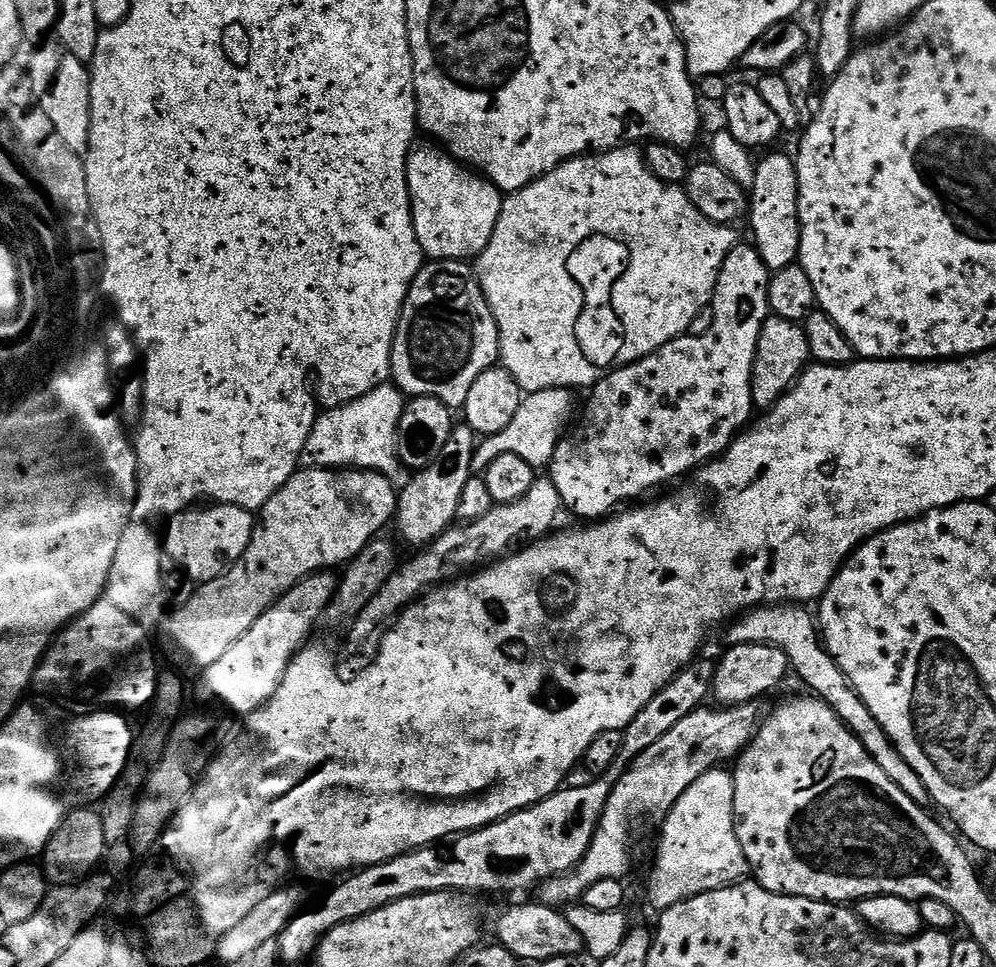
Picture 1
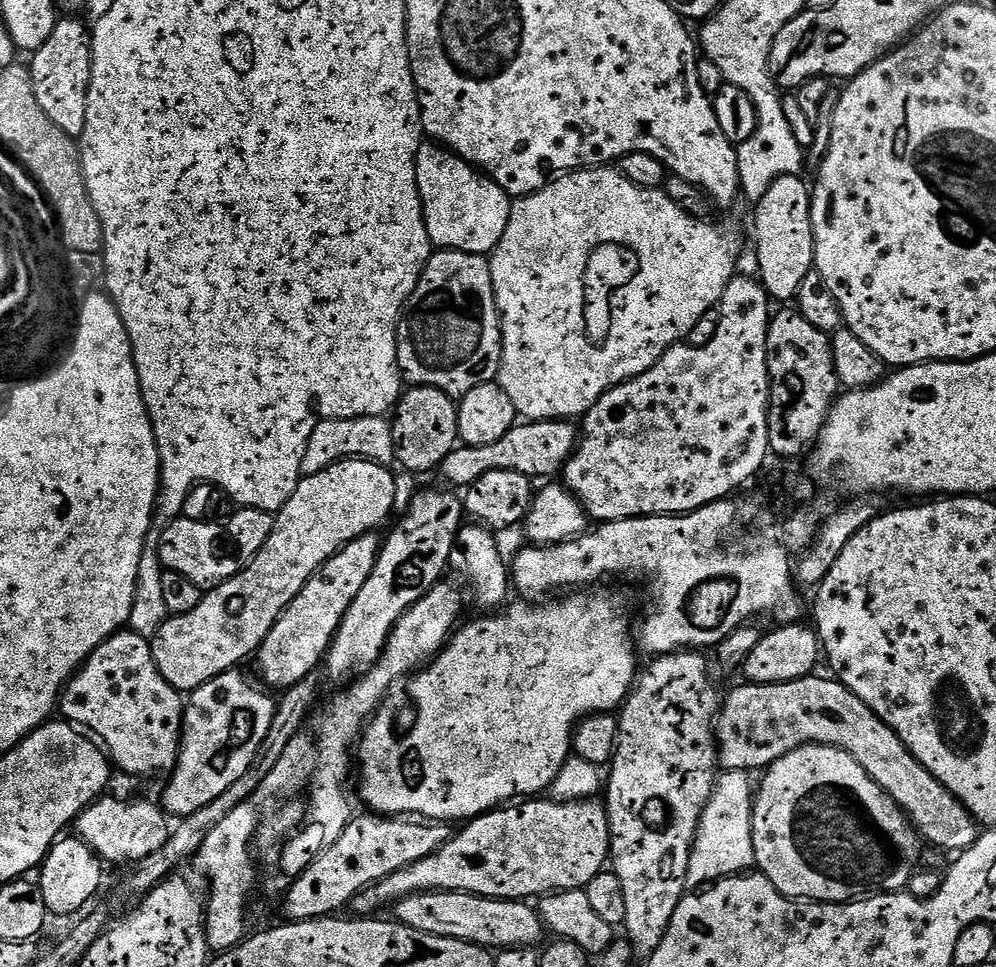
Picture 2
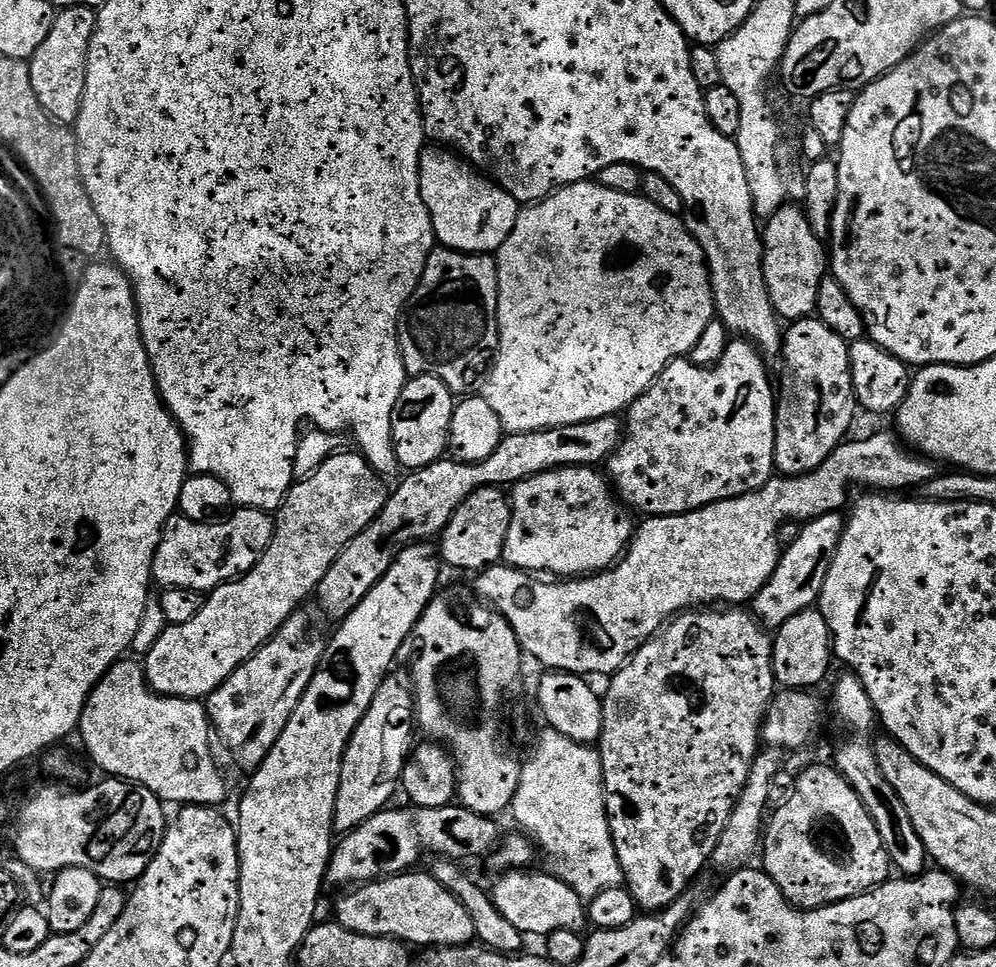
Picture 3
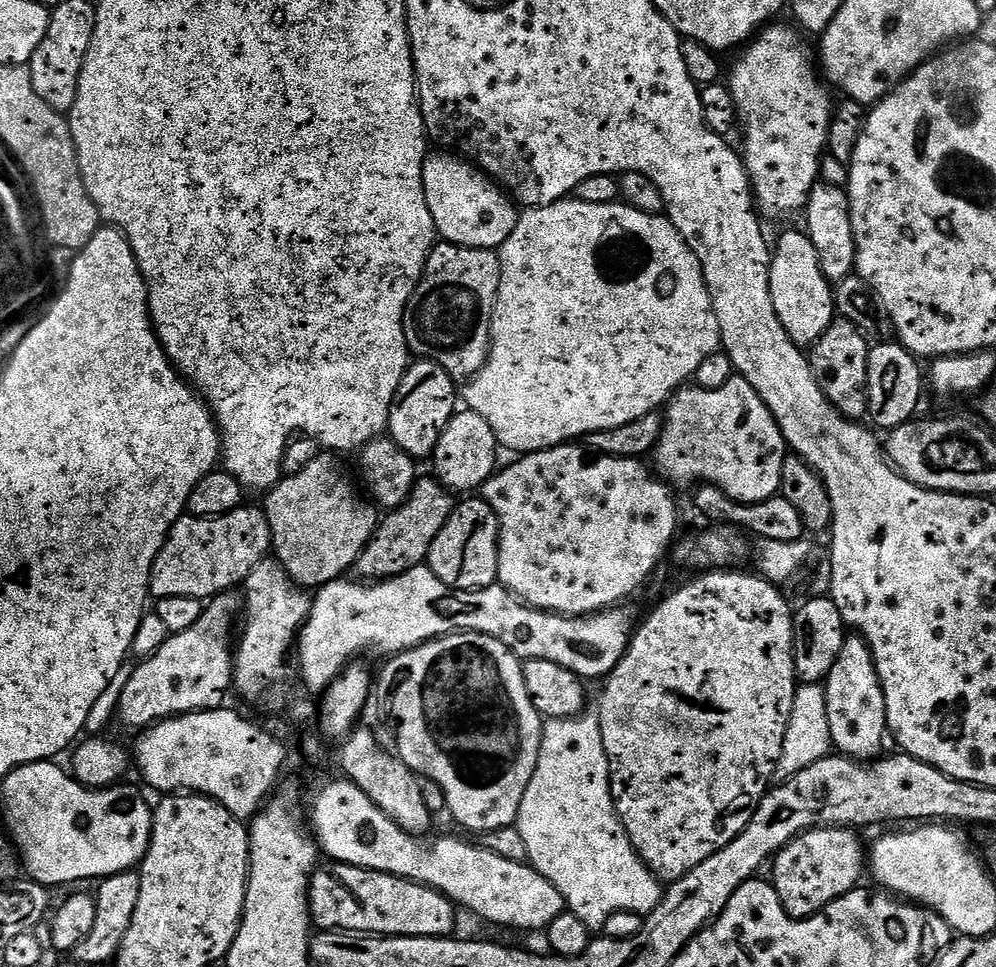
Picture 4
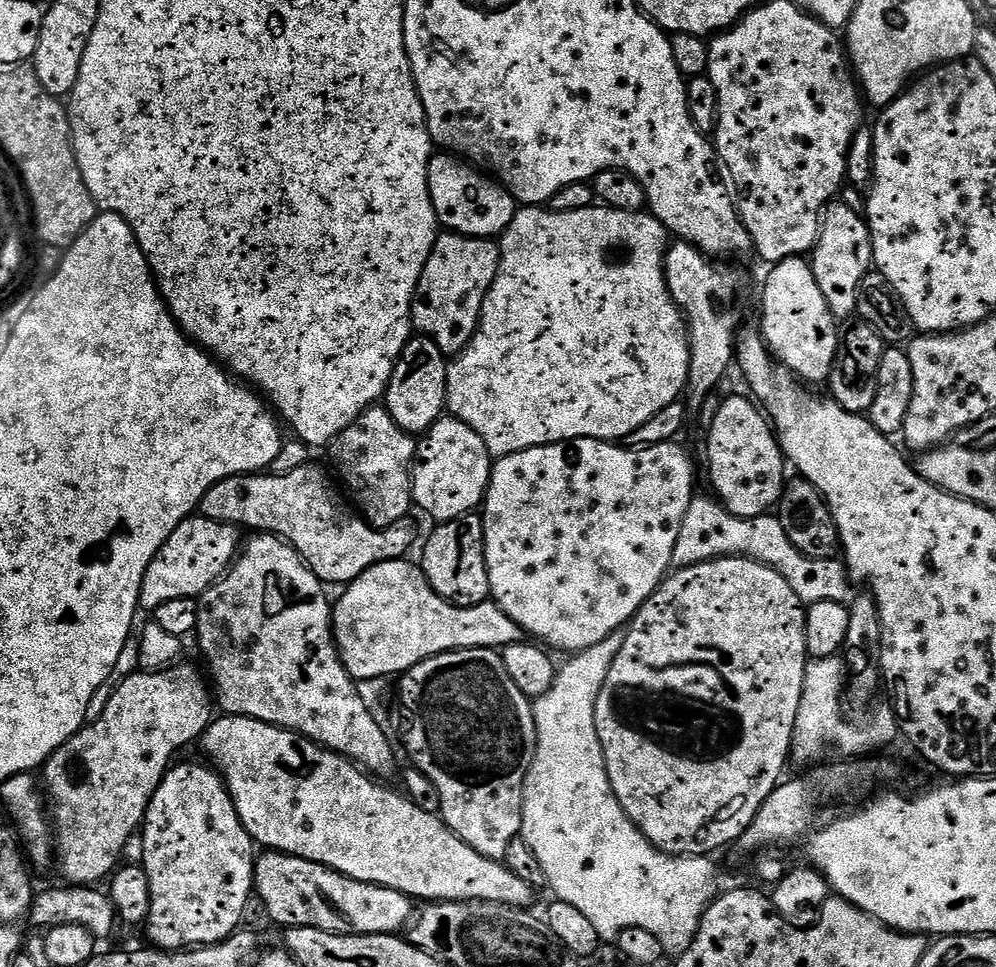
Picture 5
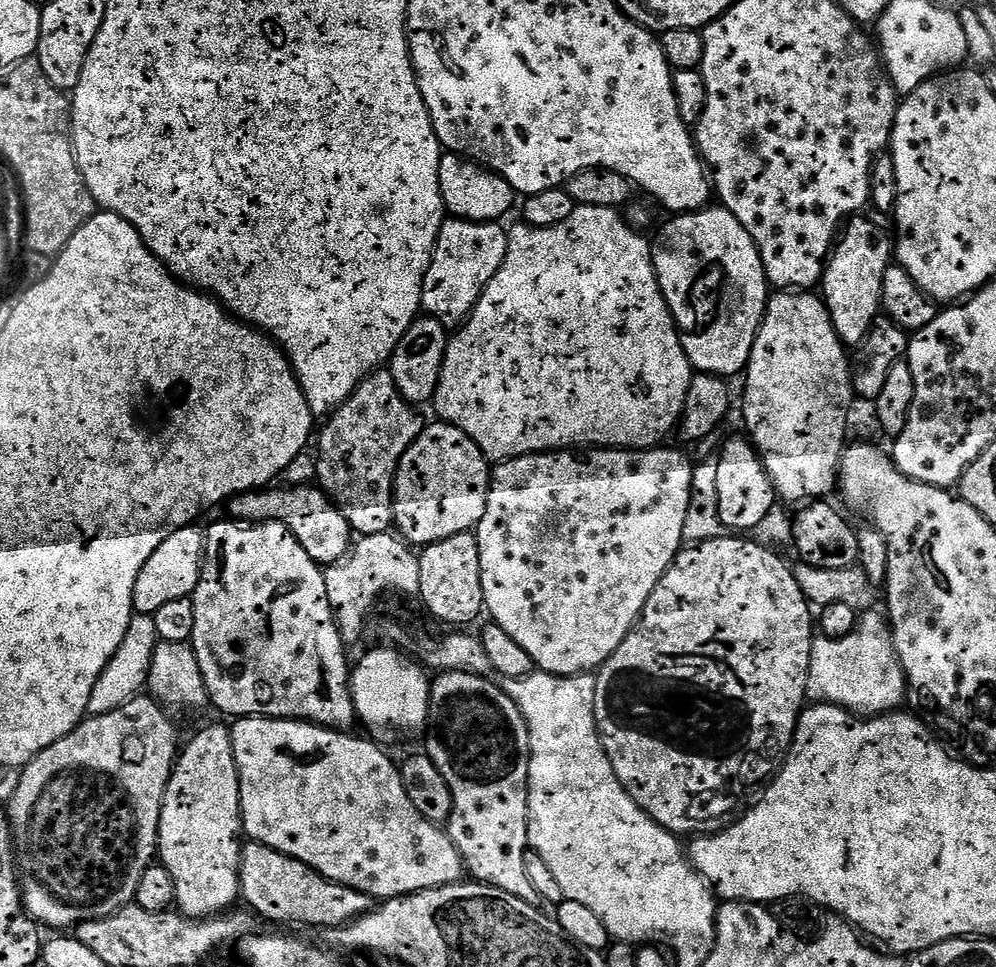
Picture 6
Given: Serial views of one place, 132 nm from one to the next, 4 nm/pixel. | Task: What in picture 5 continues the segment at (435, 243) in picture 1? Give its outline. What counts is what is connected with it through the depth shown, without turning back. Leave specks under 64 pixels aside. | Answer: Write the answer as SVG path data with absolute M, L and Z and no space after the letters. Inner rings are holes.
M455 154L433 155L428 164L428 189L437 221L447 231L459 232L462 236L499 237L518 211L517 200L503 184Z

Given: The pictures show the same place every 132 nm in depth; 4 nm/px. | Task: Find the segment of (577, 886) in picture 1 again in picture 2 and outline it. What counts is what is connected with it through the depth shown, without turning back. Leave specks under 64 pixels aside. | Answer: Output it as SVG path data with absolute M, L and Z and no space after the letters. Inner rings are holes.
M813 674L781 684L744 682L741 685L729 696L723 697L720 710L714 717L716 751L721 769L755 774L756 771L767 770L775 760L790 754L790 750L798 750L803 744L828 744L850 754L854 762L858 762L862 770L866 770L866 774L870 774L870 778L874 778L874 782L890 794L892 801L903 810L913 828L927 843L929 840L936 848L959 854L975 842L978 825L962 802L954 798L950 790L946 790L946 786L942 786L942 782L938 782L938 778L934 778L934 774L930 774L930 770L914 758L914 754L910 754L902 738L898 738L898 734L894 734L894 730L890 730L890 726L886 726L886 722L882 722L882 718L878 718L878 714L874 714L874 710L870 710L870 706L866 706L866 702L862 702L862 698L858 698L845 684L835 678L827 680L824 676Z

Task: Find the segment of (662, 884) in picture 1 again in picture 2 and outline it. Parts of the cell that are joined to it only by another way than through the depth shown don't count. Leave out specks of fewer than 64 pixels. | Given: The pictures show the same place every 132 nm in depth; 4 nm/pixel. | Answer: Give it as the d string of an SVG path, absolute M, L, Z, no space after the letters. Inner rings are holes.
M724 770L719 773L716 787L712 789L712 796L704 807L704 813L696 831L696 840L692 844L692 853L688 863L687 887L689 889L696 890L701 886L708 886L717 880L722 880L726 876L747 873L755 865L756 855L754 854L754 838L752 837L754 784L751 784L748 780L751 779L749 773L746 772Z

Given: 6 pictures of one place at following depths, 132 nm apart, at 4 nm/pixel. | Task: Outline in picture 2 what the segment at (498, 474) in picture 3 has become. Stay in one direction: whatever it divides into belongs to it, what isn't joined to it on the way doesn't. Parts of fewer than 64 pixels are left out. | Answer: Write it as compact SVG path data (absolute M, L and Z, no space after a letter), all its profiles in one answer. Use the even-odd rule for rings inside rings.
M566 420L518 422L509 432L502 434L498 442L490 442L490 446L457 446L440 464L439 475L444 475L448 483L445 485L464 490L490 470L514 470L529 478L563 473L564 464L572 457L578 443L578 428L574 425ZM367 532L366 535L350 542L341 552L335 552L308 579L306 586L298 590L298 598L294 598L294 602L286 606L278 622L274 622L270 634L266 634L262 646L254 653L256 668L269 689L293 688L298 682L313 675L319 664L321 667L346 610L350 610L354 598L358 598L358 590L366 586L376 565L376 559L380 557L382 540L378 537L376 532Z

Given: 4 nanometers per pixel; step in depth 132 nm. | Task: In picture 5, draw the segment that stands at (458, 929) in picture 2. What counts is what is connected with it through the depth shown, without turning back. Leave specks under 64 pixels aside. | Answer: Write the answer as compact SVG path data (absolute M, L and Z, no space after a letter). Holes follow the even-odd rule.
M265 851L256 862L256 878L254 881L254 892L264 903L264 908L268 911L268 916L276 924L281 924L281 929L289 928L313 928L314 930L326 930L330 934L342 934L343 936L387 936L389 934L400 934L409 927L410 921L414 916L413 897L402 894L398 890L390 890L386 886L378 886L377 884L363 884L354 878L350 878L346 874L342 874L333 868L322 866L318 862L310 862L306 858L298 858L297 856L285 856L283 852Z

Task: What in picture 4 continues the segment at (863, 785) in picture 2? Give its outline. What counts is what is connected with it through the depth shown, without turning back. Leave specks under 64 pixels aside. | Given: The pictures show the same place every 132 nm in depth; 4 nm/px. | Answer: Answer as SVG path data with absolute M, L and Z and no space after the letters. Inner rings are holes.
M814 828L810 832L804 833L802 836L796 837L791 840L785 848L780 849L774 857L774 865L776 869L773 870L771 879L776 885L776 892L780 895L780 901L784 903L784 908L787 910L788 915L793 918L807 918L809 916L816 915L817 912L822 911L831 900L837 900L839 896L845 896L847 892L851 892L853 888L857 887L861 883L860 875L865 875L866 872L866 848L860 845L860 840L855 831L851 828Z

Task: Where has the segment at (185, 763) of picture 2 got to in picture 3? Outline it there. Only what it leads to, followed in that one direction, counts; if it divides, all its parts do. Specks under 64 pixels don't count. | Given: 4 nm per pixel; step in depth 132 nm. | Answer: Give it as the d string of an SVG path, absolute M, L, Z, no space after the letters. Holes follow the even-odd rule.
M296 611L249 660L239 664L230 678L226 678L226 682L206 698L208 718L219 743L221 740L247 770L255 769L266 754L270 754L324 657L325 637L316 636L312 629L312 616L304 611Z

